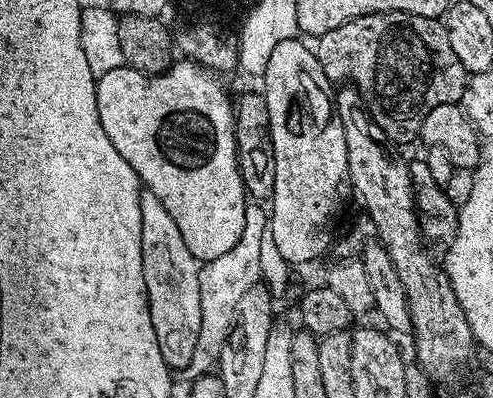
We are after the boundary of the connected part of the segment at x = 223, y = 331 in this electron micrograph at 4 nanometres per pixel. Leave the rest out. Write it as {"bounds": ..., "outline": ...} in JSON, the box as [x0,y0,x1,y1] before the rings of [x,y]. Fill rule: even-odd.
{"bounds":[179,202,268,381],"outline":[[[248,202],[244,211],[243,234],[239,242],[224,255],[204,262],[199,273],[199,303],[201,323],[198,345],[195,346],[191,363],[179,375],[195,381],[216,368],[222,349],[228,344],[229,333],[233,327],[235,308],[244,292],[260,284],[263,267],[263,239],[268,232],[268,212],[260,202]],[[265,209],[265,210],[264,210]]]}

